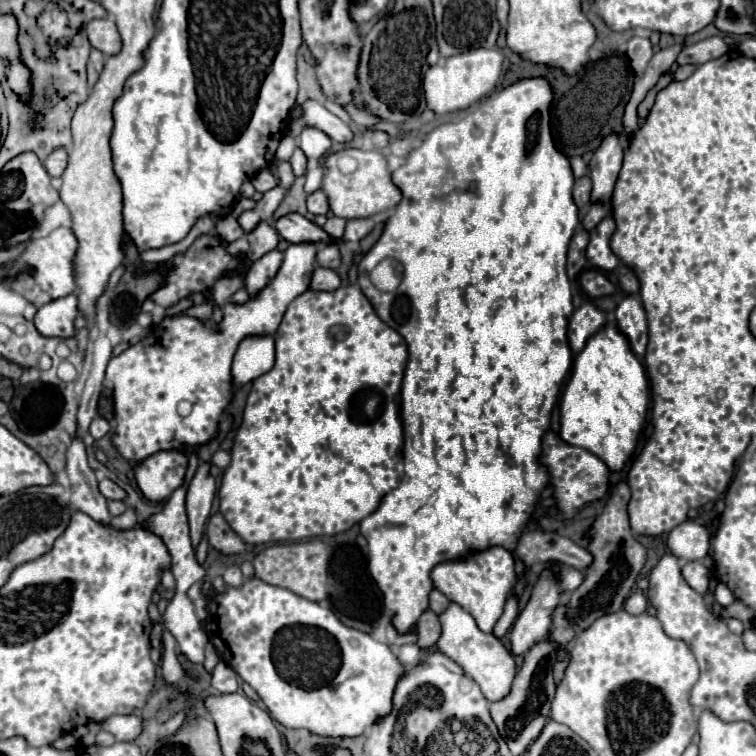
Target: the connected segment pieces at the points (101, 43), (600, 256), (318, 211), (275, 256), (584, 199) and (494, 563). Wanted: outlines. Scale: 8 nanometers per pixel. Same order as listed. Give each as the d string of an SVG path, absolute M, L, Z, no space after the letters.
M110 17L92 19L86 25L86 35L88 35L92 47L100 49L104 55L116 55L122 47L118 27L116 27L114 19L110 19Z
M610 215L604 217L590 231L590 243L586 247L586 257L594 267L598 267L602 271L612 271L620 263L620 259L610 249L610 237L614 235L614 231L616 231L616 223Z
M322 189L308 195L308 211L314 213L314 215L328 215L328 211L330 211L328 197L324 195Z
M270 251L264 257L260 257L258 261L254 261L252 269L248 271L248 275L244 279L244 285L246 285L246 291L250 293L250 299L256 297L274 279L274 275L278 273L278 269L282 265L282 257L284 255L280 251Z
M588 177L576 179L572 195L574 195L574 203L576 203L578 209L588 207L588 203L590 203L590 179Z
M490 547L486 551L470 555L464 563L462 561L448 561L440 563L432 569L432 581L438 591L442 591L452 603L458 603L464 611L468 611L480 631L492 633L496 621L500 619L508 593L514 587L516 581L516 567L514 567L514 557L510 551L502 547Z

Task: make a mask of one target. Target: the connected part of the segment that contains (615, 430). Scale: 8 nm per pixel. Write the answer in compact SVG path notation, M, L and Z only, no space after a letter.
M608 323L598 331L574 361L572 377L560 403L560 437L600 457L610 471L620 471L632 459L648 415L650 389L644 365L632 353L626 337Z

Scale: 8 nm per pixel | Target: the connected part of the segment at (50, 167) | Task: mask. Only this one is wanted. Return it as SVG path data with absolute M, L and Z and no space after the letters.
M56 149L52 155L48 155L48 159L44 161L44 167L48 171L50 177L60 177L64 173L68 165L68 155L66 155L66 149Z

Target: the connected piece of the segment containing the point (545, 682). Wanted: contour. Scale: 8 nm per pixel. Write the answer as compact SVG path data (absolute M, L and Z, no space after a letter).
M546 635L540 643L532 645L530 651L524 655L524 663L512 683L510 695L504 697L502 701L490 703L490 715L496 723L502 739L508 743L508 749L512 751L512 755L522 755L538 739L540 731L548 723L550 703L552 703L554 691L556 691L552 667L556 665L560 649L566 649L566 647L560 647L560 643L552 641L550 635Z

